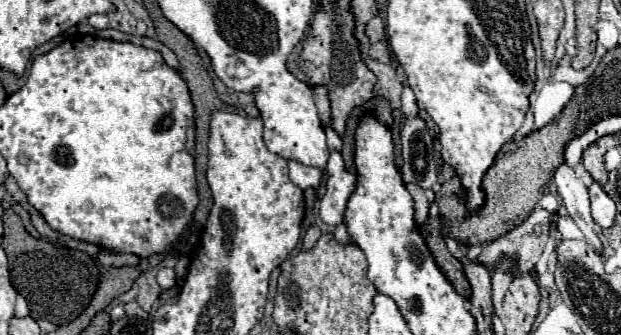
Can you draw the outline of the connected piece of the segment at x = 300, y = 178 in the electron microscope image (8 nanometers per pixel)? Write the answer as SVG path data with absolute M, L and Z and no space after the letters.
M289 160L289 178L291 178L301 190L305 190L305 188L309 188L309 186L317 188L319 182L321 182L321 170L311 168L311 166L305 166L305 164L297 162L297 160Z

